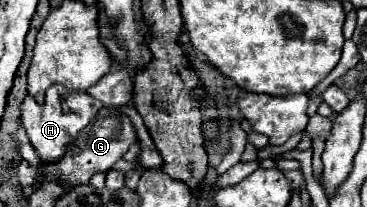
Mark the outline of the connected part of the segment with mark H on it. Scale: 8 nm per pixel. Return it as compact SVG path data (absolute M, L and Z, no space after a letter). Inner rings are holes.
M52 85L46 91L44 105L38 105L32 95L24 97L24 101L20 105L20 123L26 129L26 135L32 143L32 147L36 149L38 157L46 163L54 163L66 153L66 147L76 139L80 129L84 129L94 119L94 115L100 111L100 107L102 107L100 101L96 101L88 93L66 91L66 87L62 87L62 85ZM62 99L68 103L68 109L70 109L68 113L62 111L62 105L60 105Z

